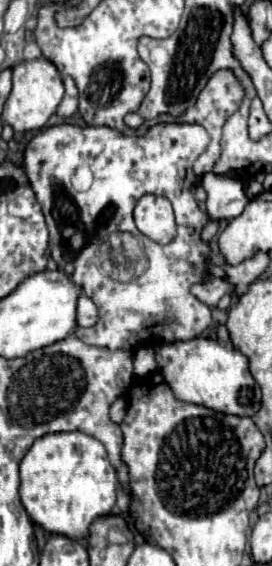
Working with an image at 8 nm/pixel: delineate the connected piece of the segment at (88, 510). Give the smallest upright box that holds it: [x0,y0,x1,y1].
[20,432,116,538]

